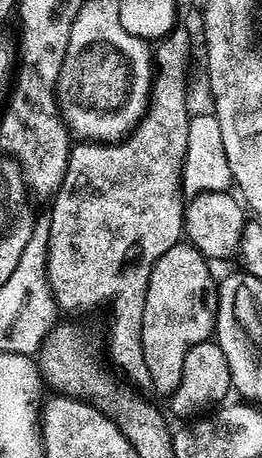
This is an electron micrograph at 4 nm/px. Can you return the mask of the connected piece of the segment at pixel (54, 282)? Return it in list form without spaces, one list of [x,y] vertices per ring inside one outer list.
[[[186,35],[180,36],[178,40],[175,37],[165,37],[154,49],[155,77],[151,84],[150,103],[145,117],[129,135],[134,145],[138,145],[138,161],[130,161],[130,153],[134,153],[134,149],[130,149],[130,145],[123,140],[126,157],[122,157],[122,161],[118,161],[118,169],[114,169],[118,177],[78,177],[78,169],[68,163],[66,178],[54,194],[54,206],[48,214],[50,239],[46,244],[46,278],[54,296],[54,304],[63,314],[86,313],[89,309],[110,305],[110,342],[106,345],[110,361],[120,372],[127,373],[136,384],[144,387],[150,385],[142,346],[142,320],[148,279],[154,264],[184,237],[182,164],[188,151],[188,127],[192,116],[191,110],[187,110],[186,83],[192,41]]]

